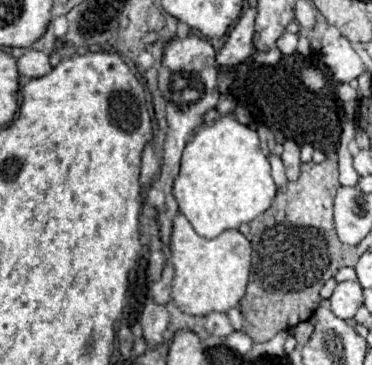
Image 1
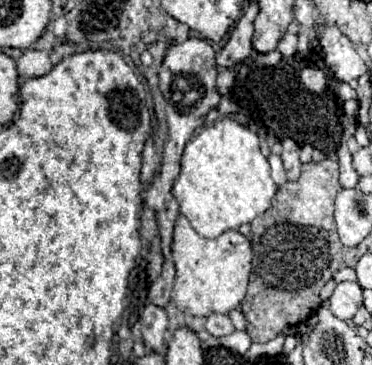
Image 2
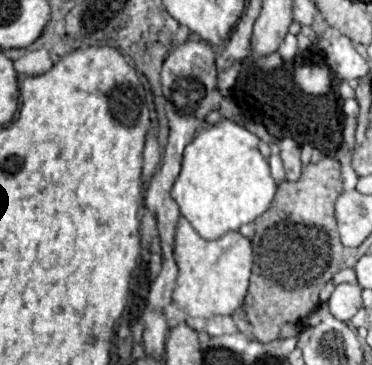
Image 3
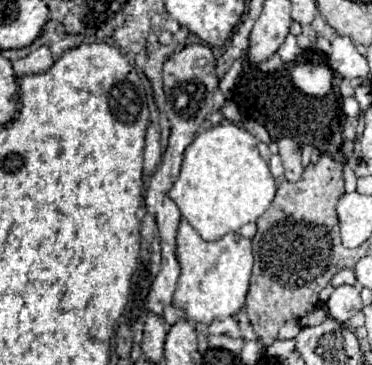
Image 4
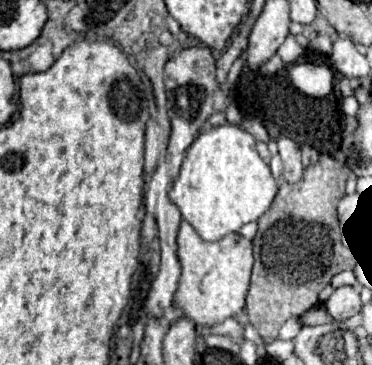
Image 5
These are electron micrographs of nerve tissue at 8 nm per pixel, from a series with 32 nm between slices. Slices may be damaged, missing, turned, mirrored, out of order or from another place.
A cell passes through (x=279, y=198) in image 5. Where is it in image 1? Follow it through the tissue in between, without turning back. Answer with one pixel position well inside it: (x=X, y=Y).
(x=295, y=248)

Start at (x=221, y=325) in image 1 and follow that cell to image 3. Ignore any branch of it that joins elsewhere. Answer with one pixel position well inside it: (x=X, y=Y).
(x=216, y=325)

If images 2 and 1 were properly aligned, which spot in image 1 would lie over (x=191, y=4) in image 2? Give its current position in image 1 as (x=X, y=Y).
(x=191, y=4)

